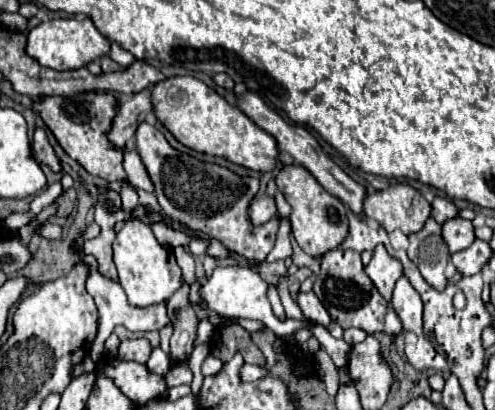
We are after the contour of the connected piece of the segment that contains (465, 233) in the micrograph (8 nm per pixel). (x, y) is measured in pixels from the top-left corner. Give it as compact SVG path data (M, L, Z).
M453 218L443 224L443 240L449 246L451 254L457 254L465 248L469 248L475 240L473 224L463 218Z

